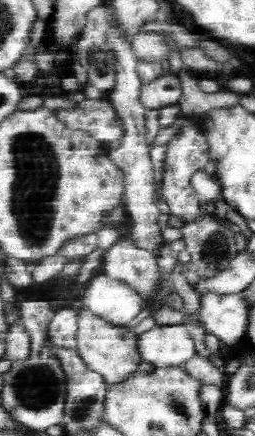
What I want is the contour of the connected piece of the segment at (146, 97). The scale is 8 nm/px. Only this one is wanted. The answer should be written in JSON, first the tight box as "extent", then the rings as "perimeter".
{"extent":[139,73,181,109],"perimeter":[[[163,73],[148,82],[140,82],[139,99],[145,109],[177,104],[181,94],[180,79],[173,73]]]}

